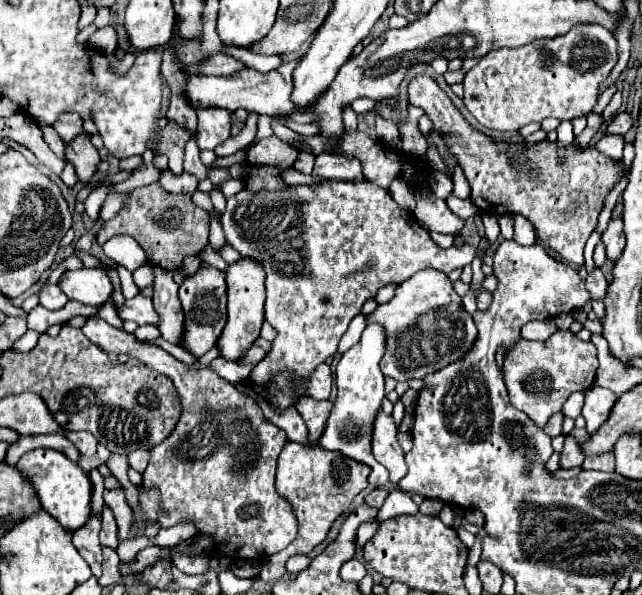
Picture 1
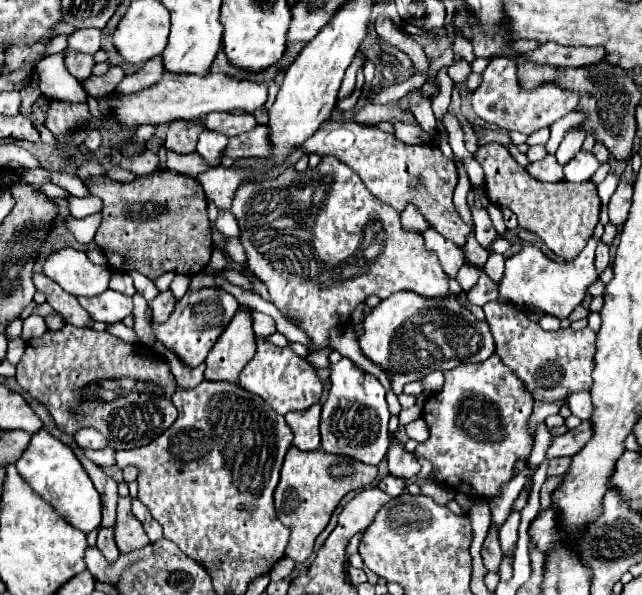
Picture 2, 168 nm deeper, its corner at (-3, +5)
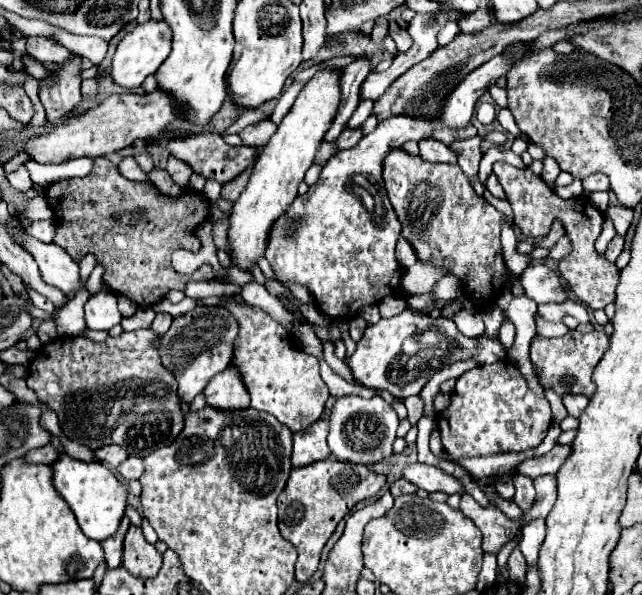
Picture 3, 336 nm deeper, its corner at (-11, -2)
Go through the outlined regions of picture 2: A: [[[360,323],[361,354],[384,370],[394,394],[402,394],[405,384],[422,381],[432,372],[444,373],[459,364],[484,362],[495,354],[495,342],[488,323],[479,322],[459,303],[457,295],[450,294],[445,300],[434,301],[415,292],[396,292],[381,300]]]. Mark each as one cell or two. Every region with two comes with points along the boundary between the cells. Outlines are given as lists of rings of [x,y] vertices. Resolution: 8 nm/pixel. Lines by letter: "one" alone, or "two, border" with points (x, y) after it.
A: one

